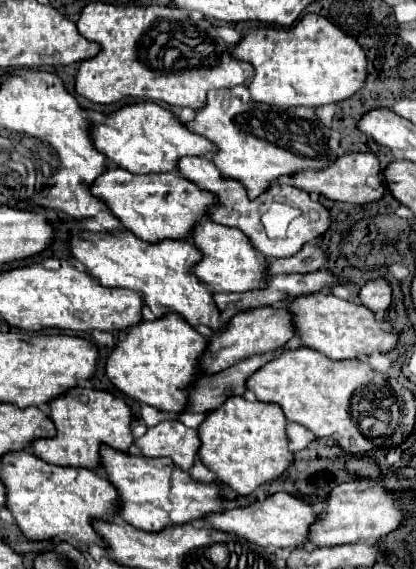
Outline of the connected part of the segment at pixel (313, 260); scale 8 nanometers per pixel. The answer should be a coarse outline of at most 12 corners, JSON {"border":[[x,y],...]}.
{"border":[[306,243],[296,255],[268,261],[268,273],[310,273],[326,255]]}

